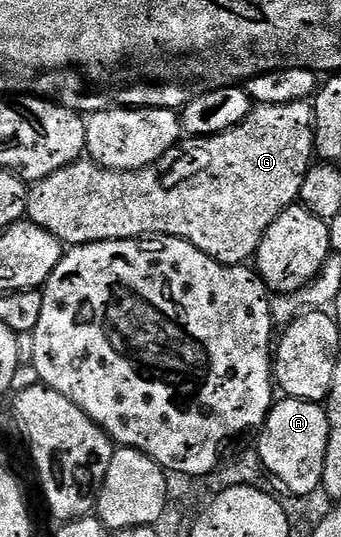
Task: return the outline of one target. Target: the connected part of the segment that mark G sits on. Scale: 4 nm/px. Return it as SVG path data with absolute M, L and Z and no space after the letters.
M310 102L261 103L252 106L245 121L216 135L192 138L188 142L191 144L174 156L176 159L164 175L159 175L160 168L155 165L139 171L118 171L103 167L90 157L80 157L30 184L26 218L56 233L123 233L126 227L139 227L156 219L159 223L180 223L188 227L190 234L200 235L195 237L208 248L251 253L258 248L261 237L275 218L299 199L305 173L313 165L311 155L316 154L314 125L315 109Z

